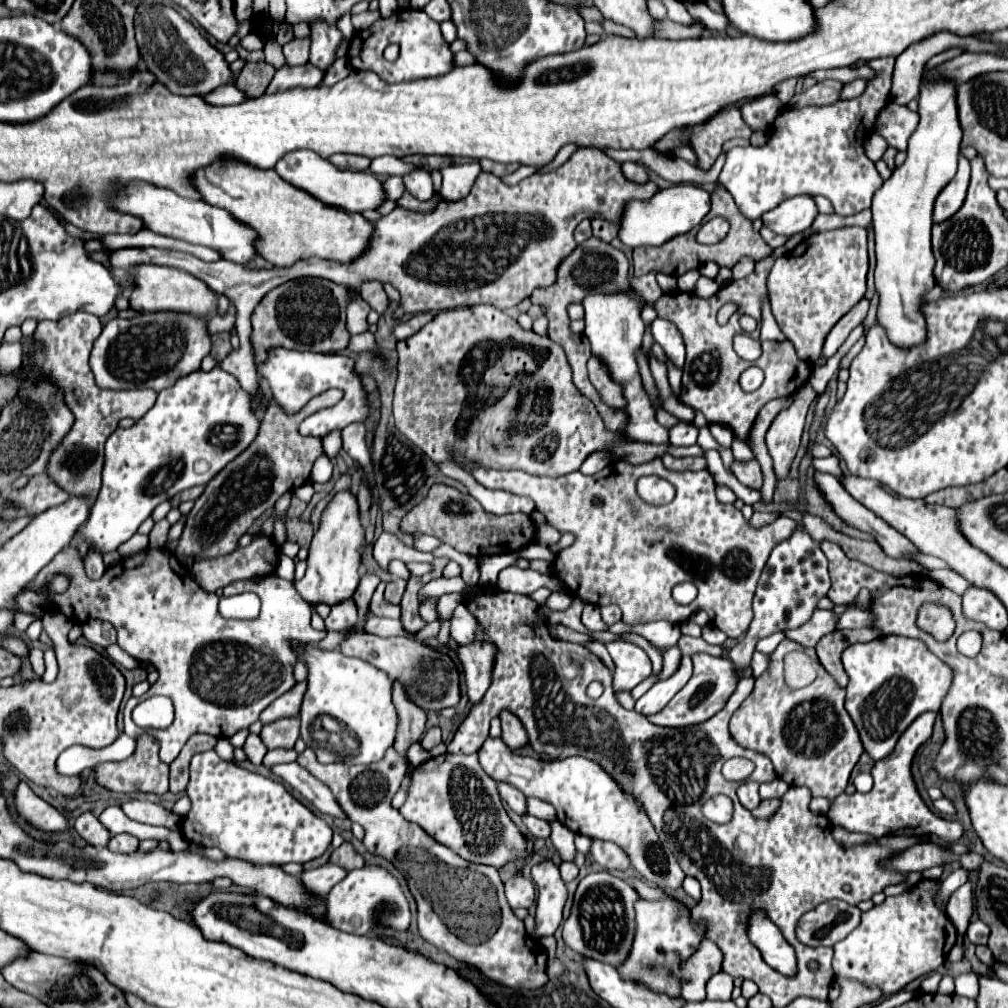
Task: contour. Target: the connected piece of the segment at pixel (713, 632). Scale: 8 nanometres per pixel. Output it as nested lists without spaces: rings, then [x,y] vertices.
[[[710,624],[702,628],[702,638],[712,645],[722,645],[723,641],[727,639],[725,633],[714,626],[710,627]]]

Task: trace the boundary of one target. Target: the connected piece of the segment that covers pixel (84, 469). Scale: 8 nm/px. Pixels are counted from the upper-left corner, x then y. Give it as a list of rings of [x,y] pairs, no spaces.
[[[73,313],[59,321],[39,321],[39,327],[33,335],[35,343],[31,355],[31,365],[47,371],[57,381],[57,385],[65,393],[67,407],[71,407],[75,415],[75,425],[63,439],[59,451],[51,455],[47,473],[51,475],[51,479],[55,479],[55,483],[61,483],[61,487],[69,495],[83,495],[91,501],[95,499],[95,495],[99,495],[103,445],[107,437],[117,429],[121,419],[141,419],[157,399],[153,391],[113,391],[97,387],[95,377],[89,369],[89,351],[99,333],[101,321],[91,313]]]

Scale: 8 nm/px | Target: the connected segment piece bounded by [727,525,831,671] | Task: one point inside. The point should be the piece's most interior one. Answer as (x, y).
(795, 578)

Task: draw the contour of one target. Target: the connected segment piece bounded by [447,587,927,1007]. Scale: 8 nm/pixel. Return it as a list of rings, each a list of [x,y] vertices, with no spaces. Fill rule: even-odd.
[[[479,587],[475,593],[469,595],[465,605],[477,619],[475,641],[487,641],[487,643],[495,645],[497,653],[495,653],[495,663],[493,663],[493,671],[491,671],[491,685],[485,691],[483,699],[477,705],[473,705],[471,711],[467,713],[467,717],[461,721],[459,729],[455,731],[455,737],[447,745],[447,753],[463,753],[463,755],[477,753],[489,735],[489,721],[493,717],[499,717],[501,711],[511,711],[525,725],[525,729],[529,733],[529,743],[535,749],[535,753],[539,753],[541,759],[555,761],[555,759],[565,759],[571,755],[583,755],[587,759],[593,759],[603,769],[607,769],[609,775],[613,775],[627,793],[635,793],[635,799],[639,799],[639,803],[643,803],[659,837],[663,841],[667,841],[673,855],[679,859],[679,865],[685,871],[685,875],[691,875],[701,883],[701,893],[703,893],[701,903],[694,906],[691,911],[694,919],[707,919],[707,923],[711,923],[711,931],[707,933],[707,939],[717,943],[717,947],[723,951],[723,955],[725,955],[723,971],[729,973],[733,979],[741,977],[741,979],[753,981],[763,995],[773,999],[773,1007],[785,1007],[787,1003],[791,1003],[791,999],[795,999],[799,995],[807,995],[813,999],[827,999],[829,987],[835,977],[833,967],[831,967],[833,949],[831,947],[817,947],[817,949],[803,947],[803,943],[799,943],[795,939],[795,923],[799,921],[799,915],[803,915],[803,913],[811,911],[811,907],[817,907],[819,903],[831,901],[831,899],[841,899],[849,905],[857,905],[859,901],[871,899],[875,893],[881,893],[887,885],[903,883],[907,879],[907,873],[891,871],[885,867],[885,863],[889,859],[893,859],[895,855],[903,853],[905,849],[909,849],[911,845],[925,843],[927,839],[889,835],[889,837],[873,839],[875,843],[861,843],[861,845],[845,849],[833,839],[831,823],[825,815],[823,815],[823,823],[801,823],[801,825],[777,823],[777,819],[773,819],[773,817],[765,819],[765,821],[755,821],[755,817],[747,809],[743,809],[741,803],[737,801],[735,789],[739,785],[727,781],[721,775],[721,768],[718,766],[721,767],[724,762],[715,759],[715,755],[719,755],[721,758],[725,758],[722,759],[724,761],[734,756],[745,757],[745,759],[753,761],[755,771],[747,777],[747,781],[763,783],[763,781],[773,781],[777,777],[775,769],[771,767],[771,761],[765,755],[737,745],[729,733],[729,719],[735,713],[735,709],[743,703],[743,699],[749,695],[749,691],[753,689],[753,681],[755,681],[753,677],[743,679],[737,685],[737,689],[733,691],[733,695],[729,697],[727,705],[717,715],[713,715],[709,721],[691,725],[691,727],[679,727],[679,729],[655,727],[653,723],[647,721],[647,717],[643,717],[635,710],[623,709],[619,705],[619,701],[615,699],[613,689],[611,689],[611,671],[595,653],[591,653],[587,647],[577,645],[577,643],[559,641],[549,633],[547,621],[543,621],[539,617],[539,605],[529,595],[499,591],[495,587]],[[591,681],[599,681],[605,687],[605,693],[597,701],[587,697],[587,685]],[[663,739],[675,739],[677,753],[675,753],[675,745],[659,743],[659,740]],[[711,795],[727,795],[733,801],[735,813],[729,823],[717,825],[703,817],[701,805]],[[755,909],[765,911],[767,917],[779,927],[785,941],[797,951],[799,971],[793,981],[789,981],[787,977],[773,971],[763,961],[761,953],[753,947],[753,943],[747,939],[747,917]],[[813,961],[819,963],[817,971],[809,971],[809,963],[813,963]]]

